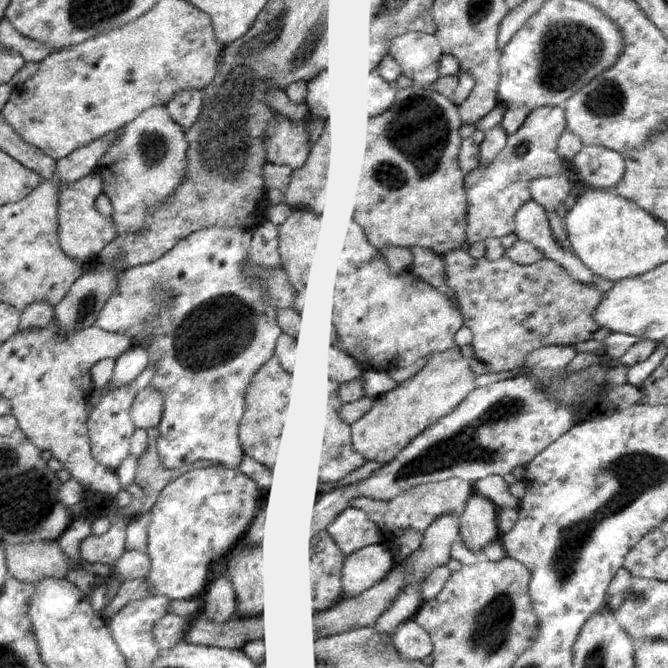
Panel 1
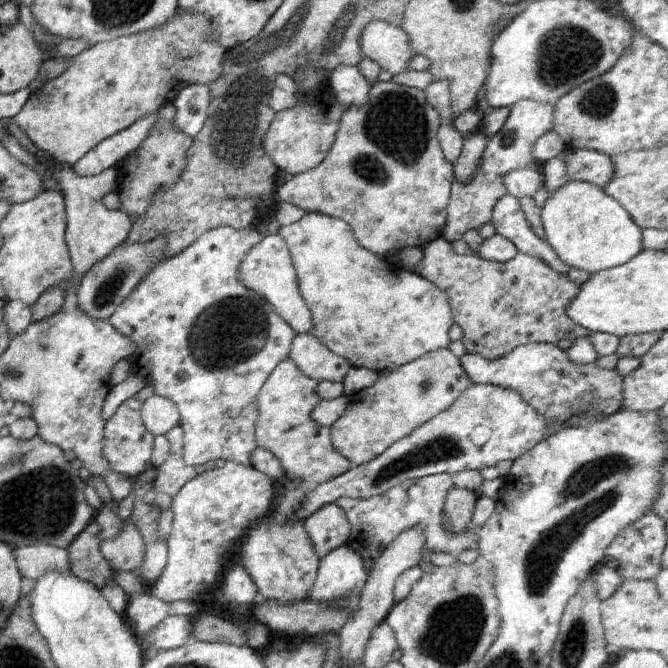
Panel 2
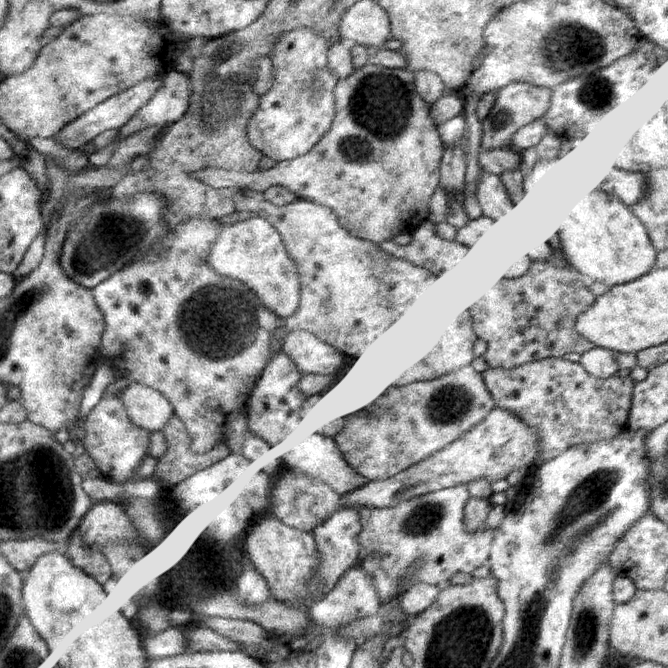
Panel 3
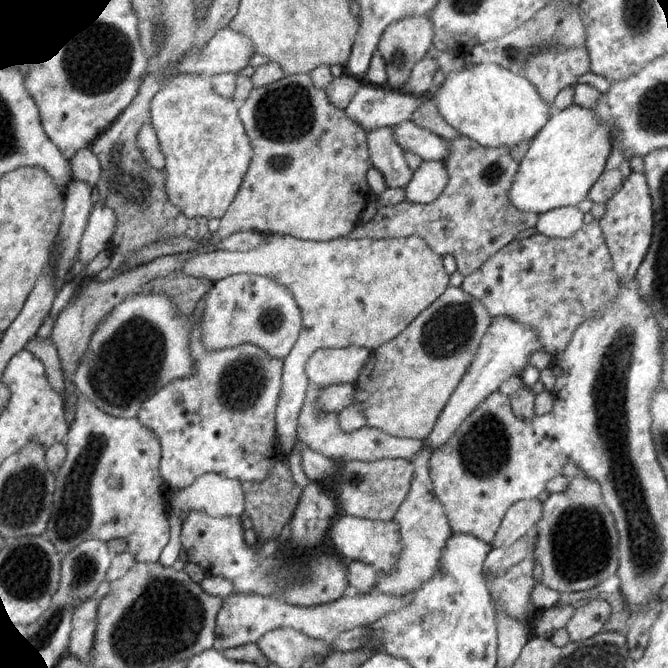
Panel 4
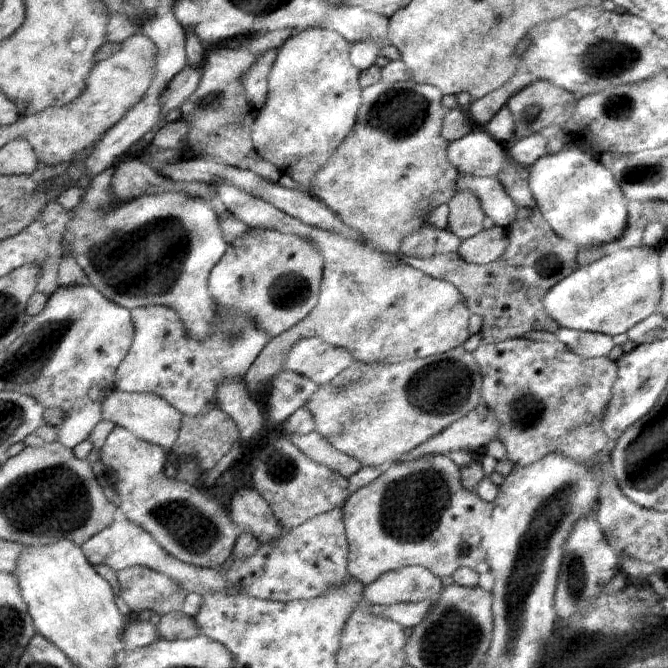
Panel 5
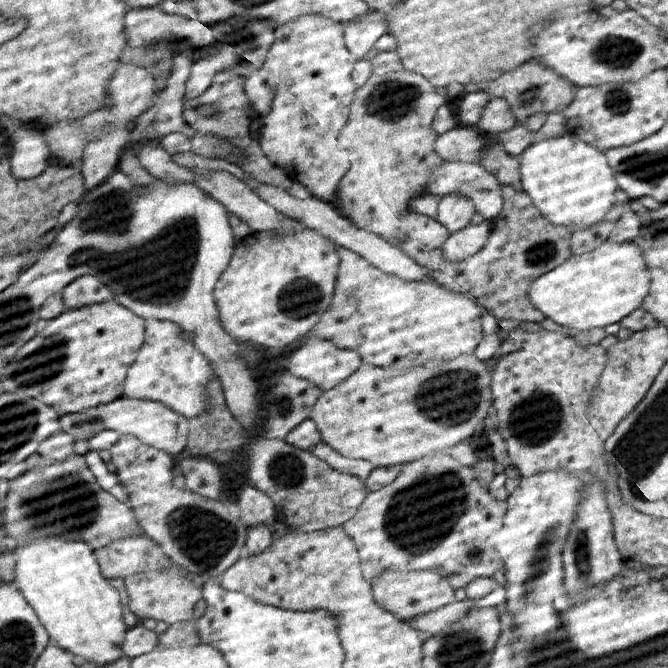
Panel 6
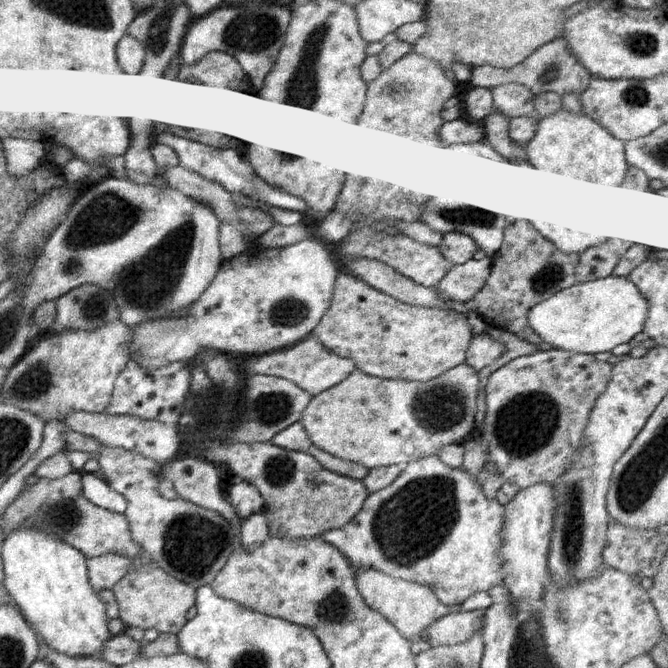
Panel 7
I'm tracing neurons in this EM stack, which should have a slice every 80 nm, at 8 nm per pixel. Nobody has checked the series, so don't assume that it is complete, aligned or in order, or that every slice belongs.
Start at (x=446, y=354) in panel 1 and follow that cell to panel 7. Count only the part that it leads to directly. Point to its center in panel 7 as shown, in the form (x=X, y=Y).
(x=371, y=420)

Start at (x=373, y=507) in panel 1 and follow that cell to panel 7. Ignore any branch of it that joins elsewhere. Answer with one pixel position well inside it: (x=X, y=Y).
(x=434, y=527)

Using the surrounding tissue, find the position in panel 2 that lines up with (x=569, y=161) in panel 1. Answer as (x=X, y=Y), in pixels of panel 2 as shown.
(x=550, y=160)

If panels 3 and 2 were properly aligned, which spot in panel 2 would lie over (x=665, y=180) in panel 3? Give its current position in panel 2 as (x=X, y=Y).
(x=650, y=164)

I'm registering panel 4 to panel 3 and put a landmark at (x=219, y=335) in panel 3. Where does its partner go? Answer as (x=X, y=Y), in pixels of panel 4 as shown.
(x=246, y=395)

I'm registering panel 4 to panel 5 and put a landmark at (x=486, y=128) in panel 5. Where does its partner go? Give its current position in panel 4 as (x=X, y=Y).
(x=368, y=80)

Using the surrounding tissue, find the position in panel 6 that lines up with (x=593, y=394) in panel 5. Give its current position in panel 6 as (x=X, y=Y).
(x=585, y=386)

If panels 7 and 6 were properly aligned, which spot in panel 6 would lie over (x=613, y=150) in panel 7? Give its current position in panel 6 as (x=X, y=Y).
(x=601, y=163)

